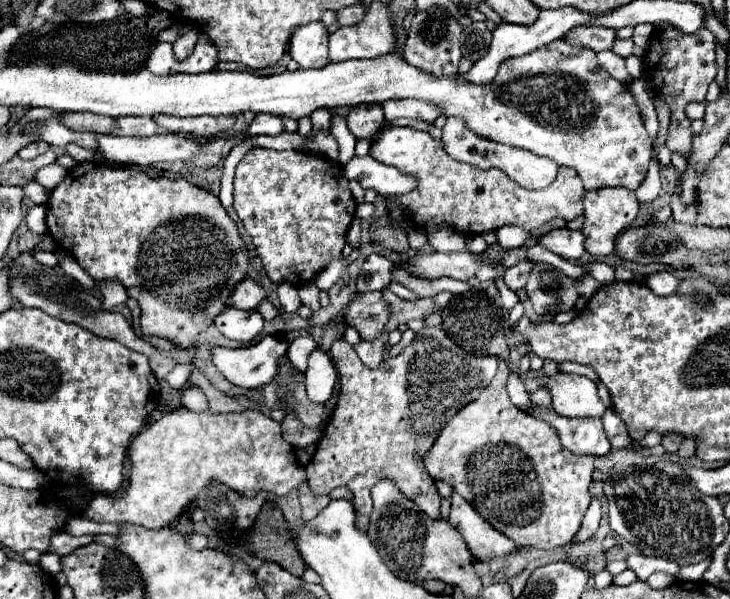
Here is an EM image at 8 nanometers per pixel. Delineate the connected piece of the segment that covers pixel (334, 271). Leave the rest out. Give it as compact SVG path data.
M360 249L341 260L330 262L315 278L315 284L320 290L329 290L336 282L338 276L359 256Z

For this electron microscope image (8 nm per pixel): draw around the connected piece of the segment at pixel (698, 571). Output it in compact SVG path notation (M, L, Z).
M705 558L705 560L697 562L697 564L681 566L679 576L681 576L683 580L701 580L701 576L703 576L703 572L709 568L709 564L711 564L711 558Z

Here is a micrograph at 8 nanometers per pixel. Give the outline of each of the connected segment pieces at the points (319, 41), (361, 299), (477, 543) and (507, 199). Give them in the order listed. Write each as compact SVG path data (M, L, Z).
M311 22L291 36L289 54L299 64L299 68L323 68L329 64L327 56L329 32L323 22Z
M381 292L357 294L345 312L345 322L355 326L363 338L375 338L383 332L389 318L389 306L381 298Z
M455 490L451 494L449 524L453 524L461 532L469 550L479 560L491 560L495 556L511 554L517 550L517 544L513 544L507 536L503 536L491 524L487 524L473 510L473 506L465 498L461 498Z
M409 126L385 130L381 138L373 142L369 154L375 160L419 180L417 188L407 194L387 196L385 206L389 212L401 208L411 218L413 228L421 232L447 226L463 236L475 236L497 232L505 224L515 224L525 230L537 230L555 216L573 220L583 214L585 188L573 168L561 166L557 178L545 190L525 190L497 168L481 170L477 166L453 160L445 152L441 140L435 140L427 132Z

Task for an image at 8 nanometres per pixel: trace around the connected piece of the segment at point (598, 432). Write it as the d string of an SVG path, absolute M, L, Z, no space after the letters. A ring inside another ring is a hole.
M531 404L533 416L553 426L561 444L573 454L609 454L611 444L605 436L601 420L565 420L551 408L537 408Z

